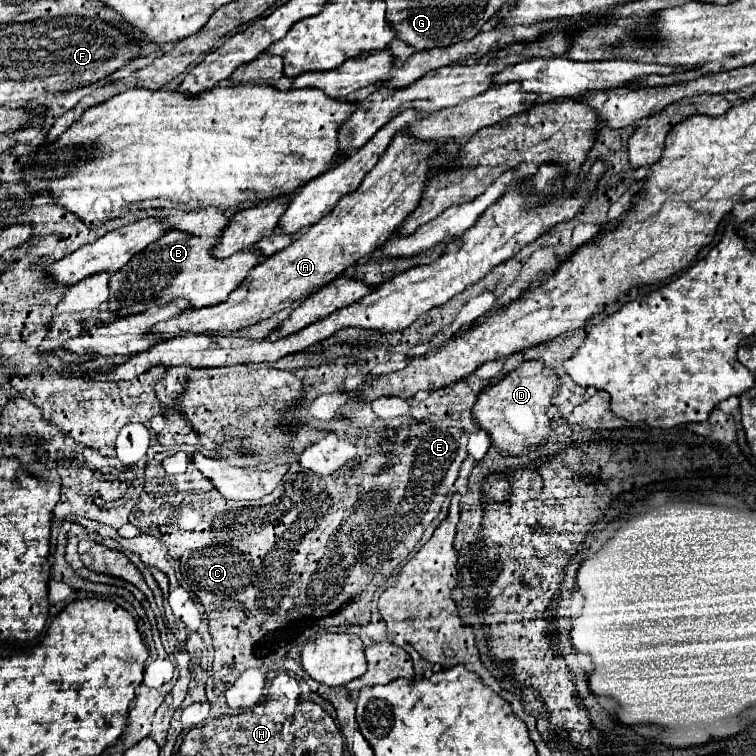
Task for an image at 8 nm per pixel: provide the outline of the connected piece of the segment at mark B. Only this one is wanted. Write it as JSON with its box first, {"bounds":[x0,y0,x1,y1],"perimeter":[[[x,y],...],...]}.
{"bounds":[109,231,261,315],"perimeter":[[[169,231],[159,241],[137,253],[125,269],[119,269],[111,275],[111,295],[109,309],[119,315],[135,315],[145,309],[151,309],[159,303],[169,303],[173,299],[185,297],[193,307],[207,307],[215,303],[223,303],[233,289],[237,289],[249,271],[259,263],[261,251],[243,249],[227,259],[213,257],[213,249],[221,241],[221,233],[207,237],[195,237],[183,231]]]}

